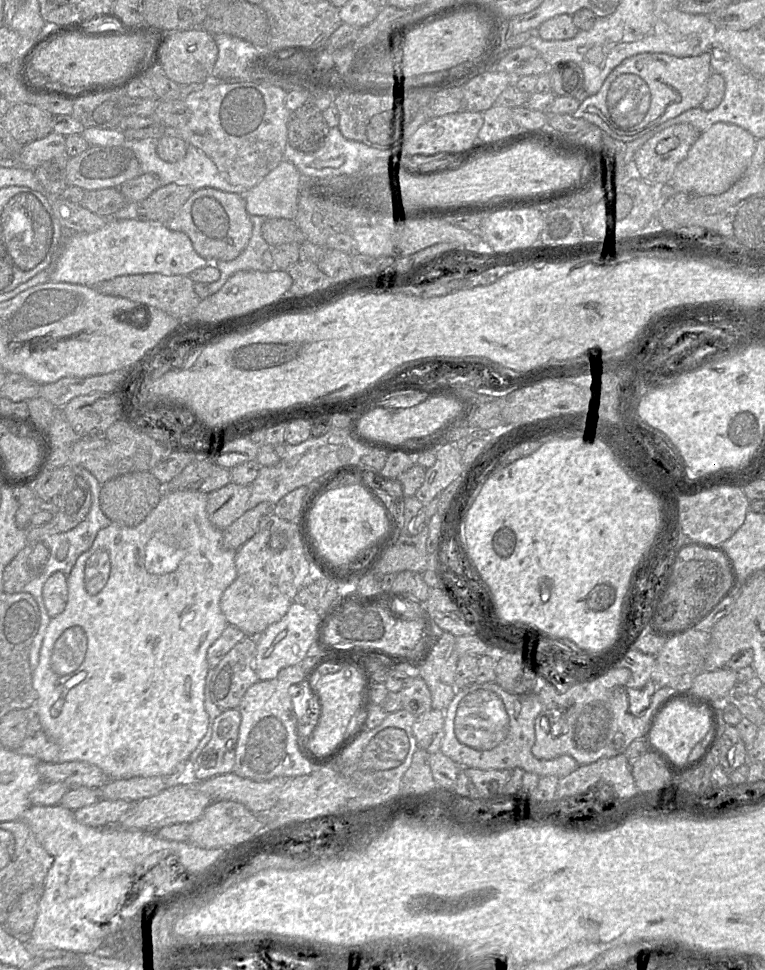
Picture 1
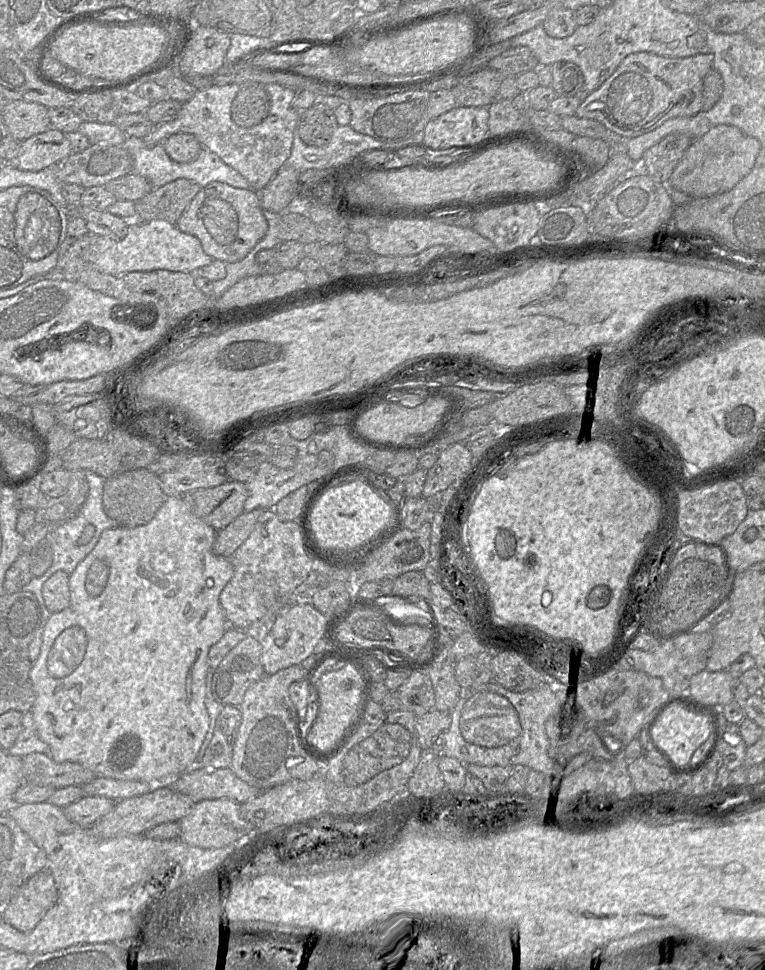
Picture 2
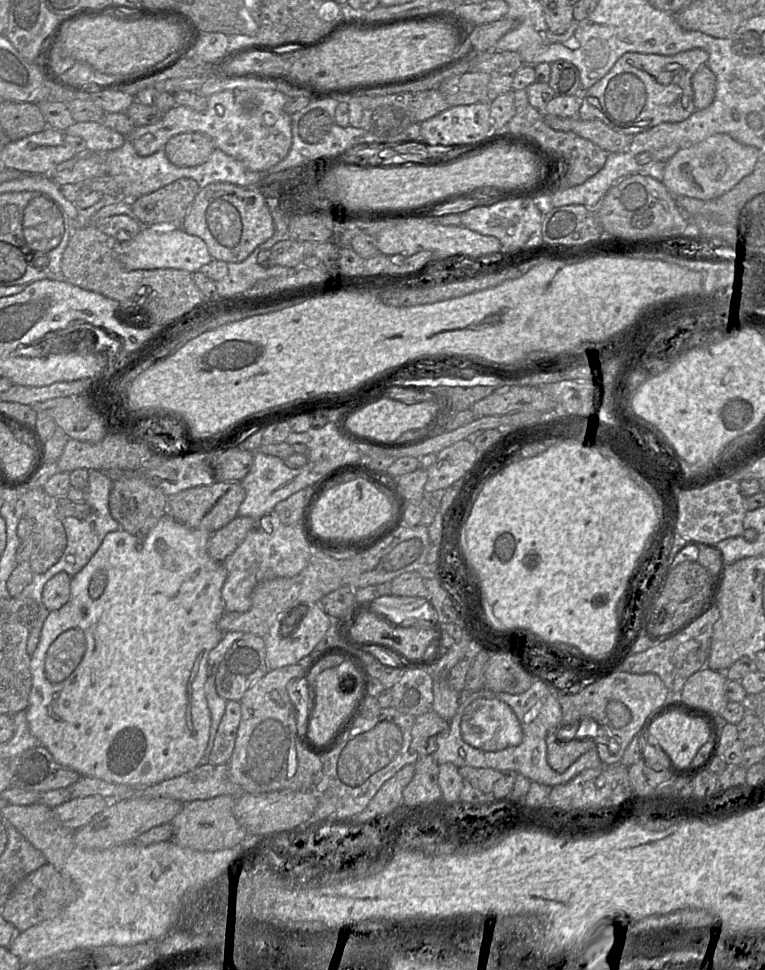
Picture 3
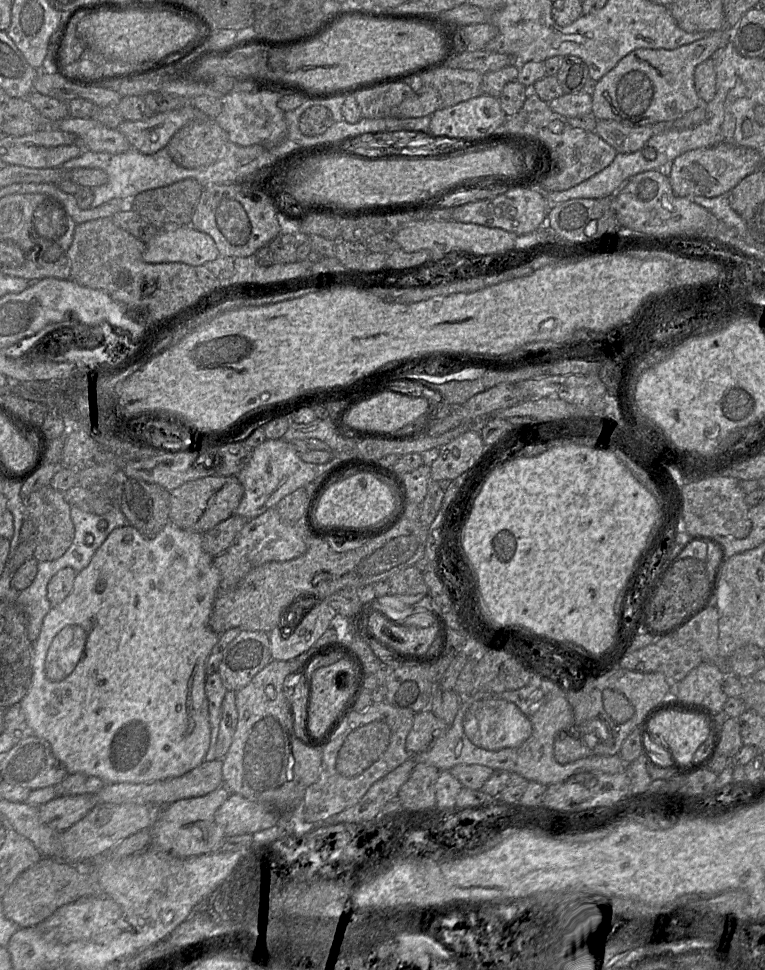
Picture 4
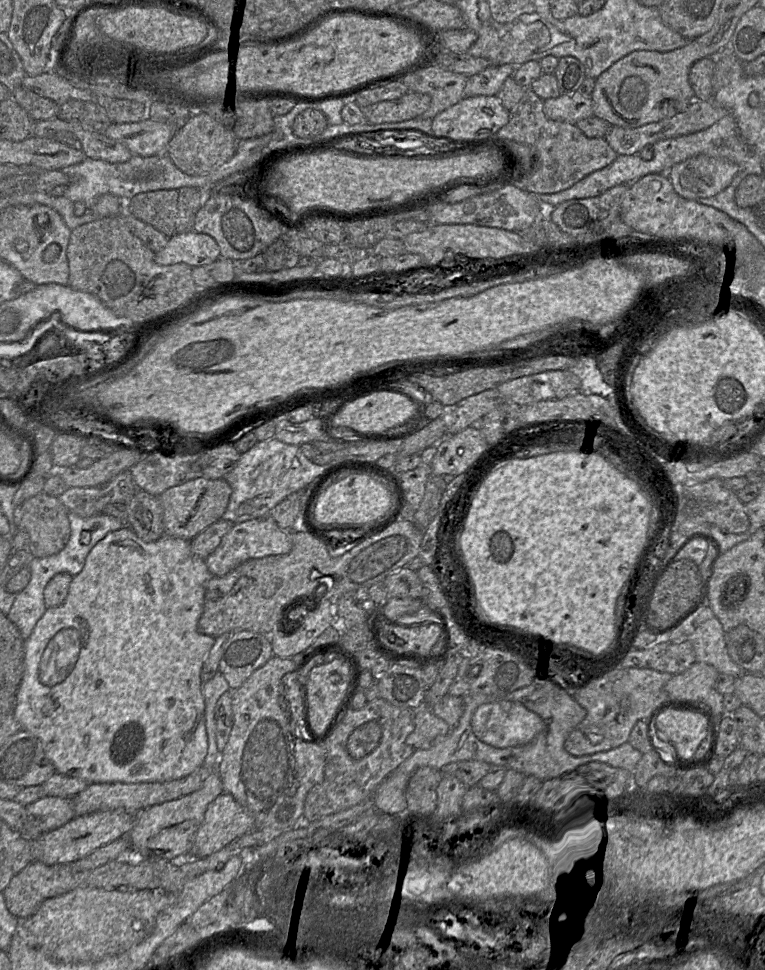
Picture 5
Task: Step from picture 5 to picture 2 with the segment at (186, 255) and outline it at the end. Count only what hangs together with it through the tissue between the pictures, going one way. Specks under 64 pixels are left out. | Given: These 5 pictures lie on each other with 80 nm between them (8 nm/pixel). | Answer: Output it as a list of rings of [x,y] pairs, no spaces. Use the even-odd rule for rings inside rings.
[[[130,221],[123,237],[91,235],[91,244],[87,247],[87,261],[93,263],[101,272],[110,275],[125,275],[134,271],[169,270],[172,272],[191,273],[194,269],[207,266],[212,262],[195,236],[180,231],[176,225],[165,221],[138,222]]]

